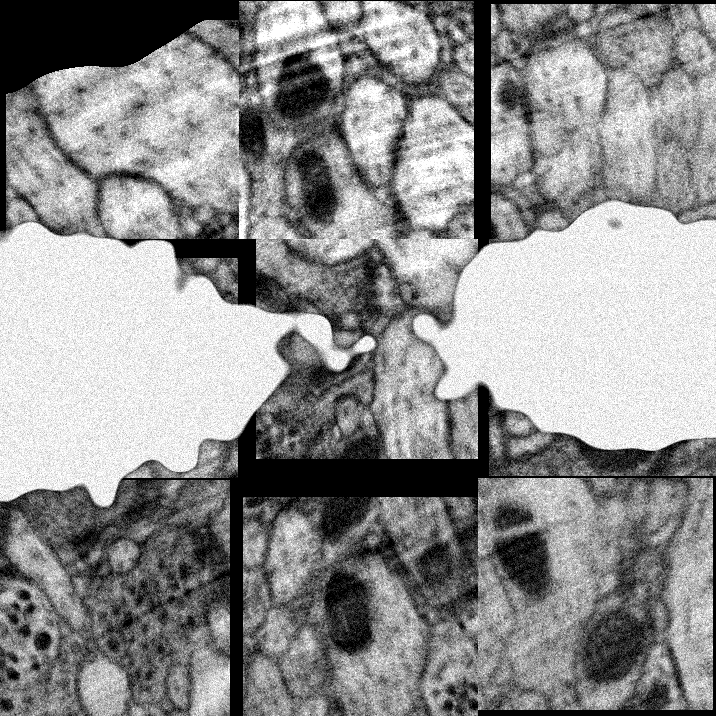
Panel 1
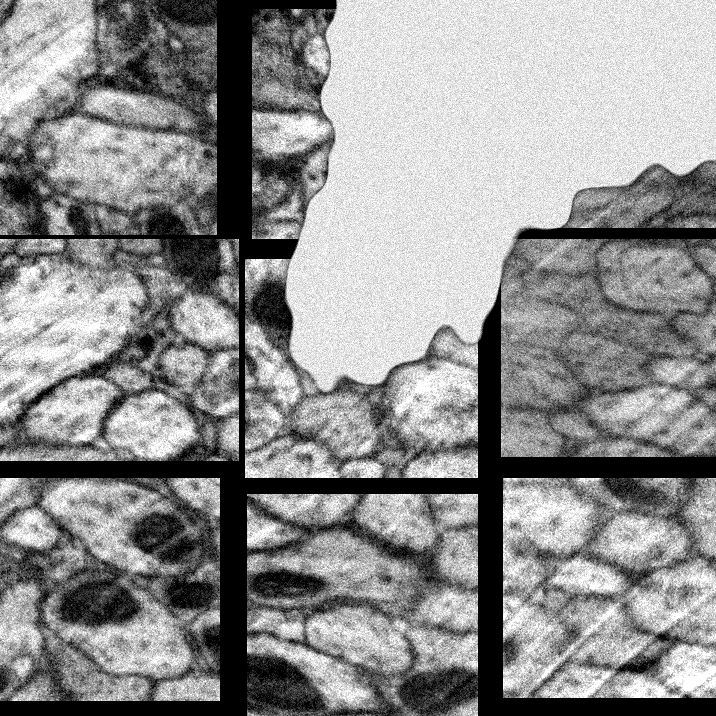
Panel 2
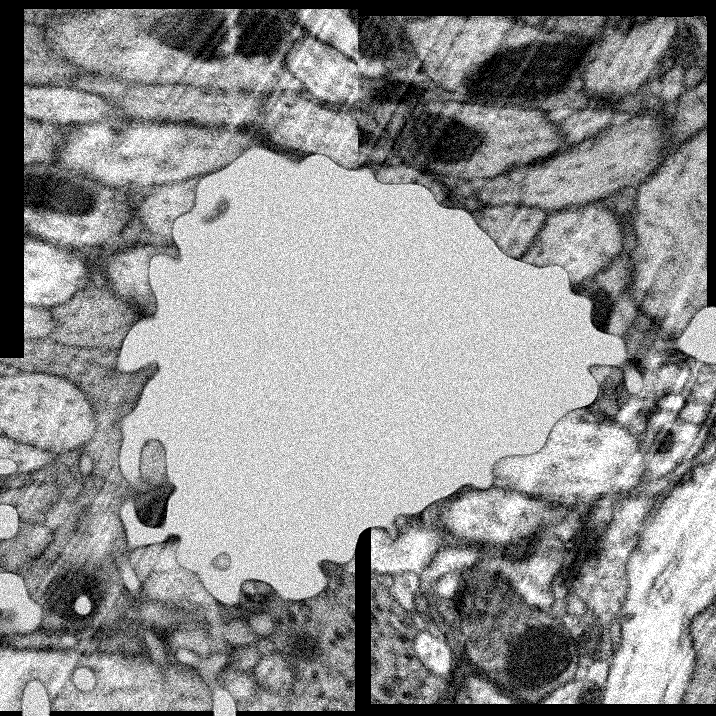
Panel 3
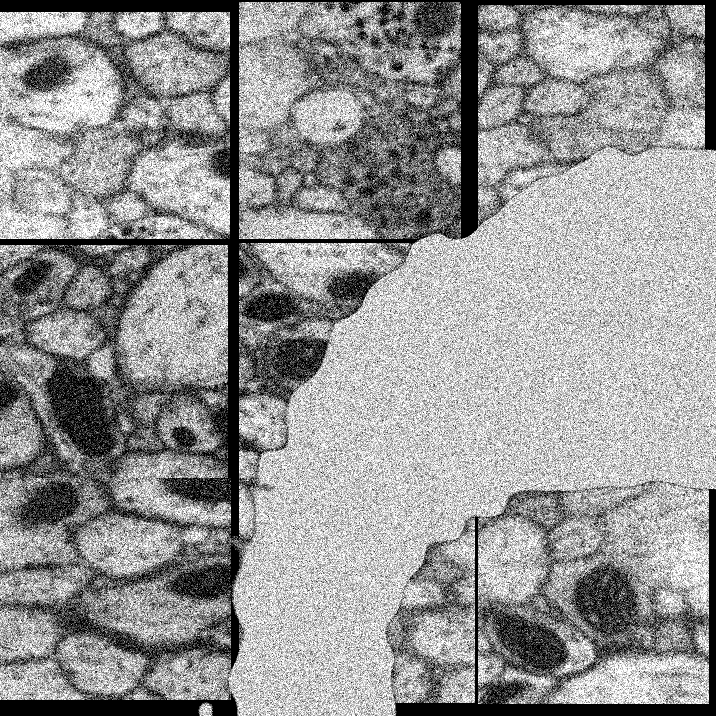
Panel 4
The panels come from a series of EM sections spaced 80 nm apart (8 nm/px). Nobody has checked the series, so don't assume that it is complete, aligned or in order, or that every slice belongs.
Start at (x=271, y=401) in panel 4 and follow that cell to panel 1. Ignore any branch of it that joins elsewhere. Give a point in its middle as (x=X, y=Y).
(x=375, y=109)

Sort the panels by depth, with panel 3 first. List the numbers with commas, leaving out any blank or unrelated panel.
3, 1, 2, 4

